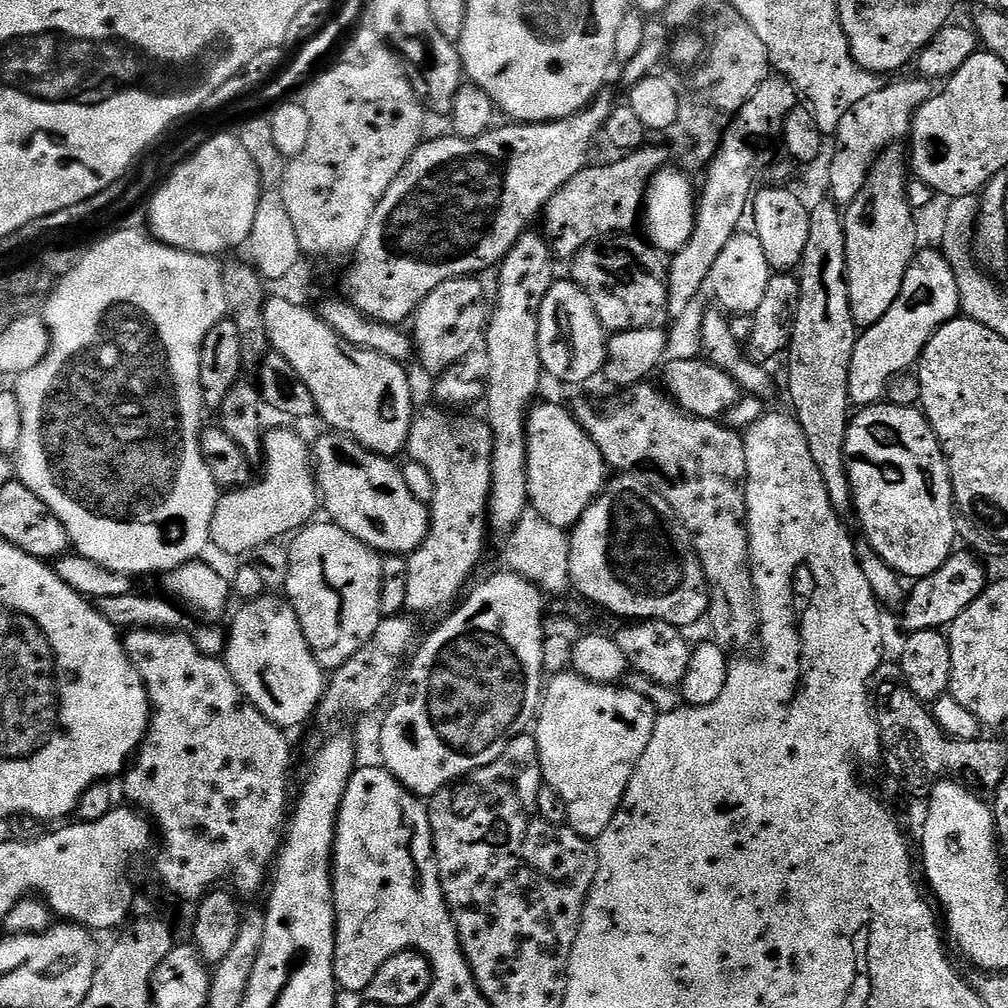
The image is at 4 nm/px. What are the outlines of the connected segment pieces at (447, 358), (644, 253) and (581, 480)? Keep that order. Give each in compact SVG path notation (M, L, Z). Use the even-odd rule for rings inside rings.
M458 276L453 280L446 280L430 294L426 294L423 302L417 306L414 315L411 317L410 335L415 345L415 359L420 359L420 364L428 372L441 374L459 365L459 360L467 354L472 348L472 343L477 343L482 329L486 324L486 304L484 308L484 288L479 284L479 279L469 278L467 276Z
M616 234L611 238L601 238L584 245L571 257L571 260L573 259L572 273L570 273L572 283L578 285L591 302L600 325L612 334L649 327L655 321L652 319L659 314L660 308L662 312L667 303L668 284L665 265L663 263L660 265L661 257L657 249L649 246L643 239L640 240L631 240L628 234Z
M540 404L531 409L526 416L528 432L528 502L531 511L536 512L550 526L571 529L589 504L604 489L606 483L606 465L598 446L584 433L584 428L571 411L560 404Z

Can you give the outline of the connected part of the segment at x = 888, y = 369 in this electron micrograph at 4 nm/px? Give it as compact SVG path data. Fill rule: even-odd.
M917 251L902 278L898 298L894 298L890 310L886 310L878 322L867 325L855 337L848 372L849 401L856 406L881 403L885 399L888 380L900 373L907 373L919 361L920 351L928 345L936 330L946 321L957 319L959 309L955 274L942 252Z

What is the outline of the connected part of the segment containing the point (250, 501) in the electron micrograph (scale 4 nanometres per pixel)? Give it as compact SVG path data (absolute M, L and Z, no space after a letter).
M276 428L273 432L265 431L262 436L262 461L264 460L264 480L228 490L221 495L216 503L212 519L211 543L216 544L228 556L250 554L258 546L279 541L280 536L287 537L305 527L313 519L312 511L318 508L318 489L316 477L312 470L309 441L304 441L296 432L288 428Z

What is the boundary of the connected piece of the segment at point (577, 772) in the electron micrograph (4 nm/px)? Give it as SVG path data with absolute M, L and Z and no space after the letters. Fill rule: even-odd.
M571 670L557 672L549 680L552 681L544 688L534 729L540 774L543 783L552 788L559 798L567 827L579 836L599 838L606 826L610 826L620 806L636 759L642 754L652 732L654 712L642 694L634 694L634 690L627 686L595 684Z

